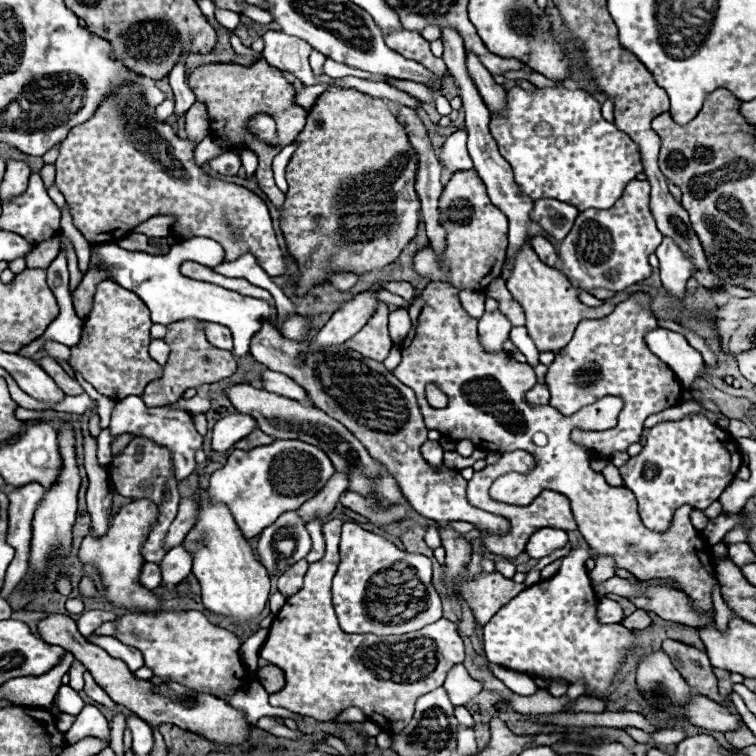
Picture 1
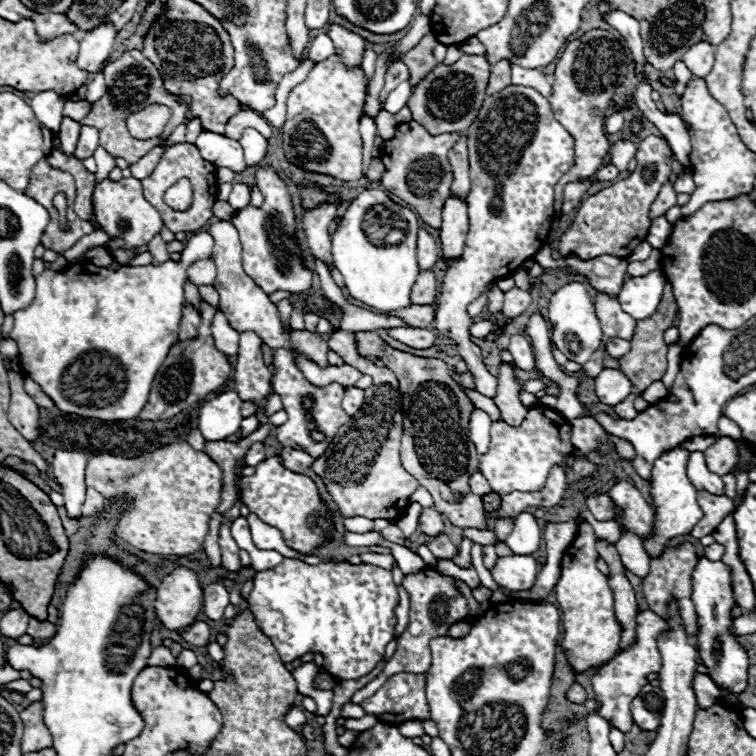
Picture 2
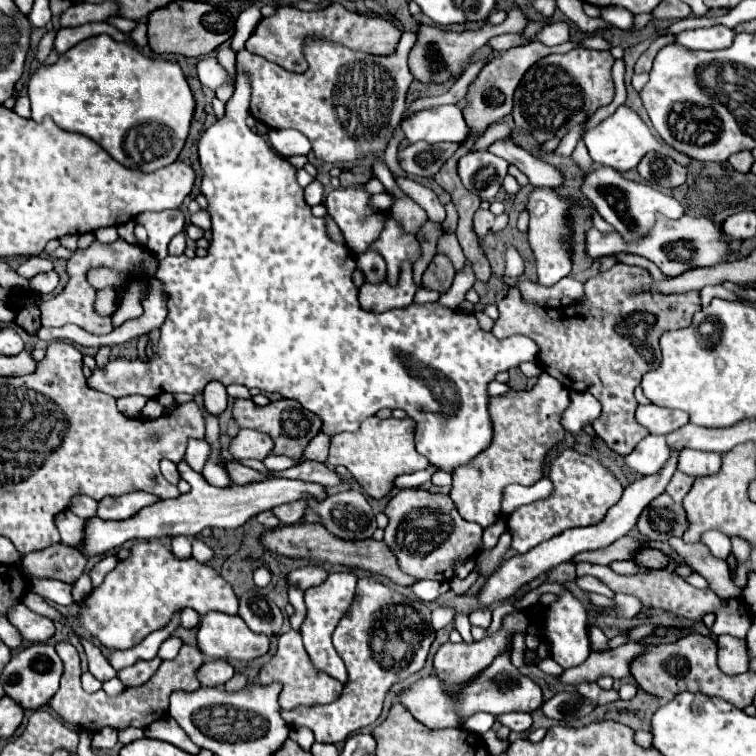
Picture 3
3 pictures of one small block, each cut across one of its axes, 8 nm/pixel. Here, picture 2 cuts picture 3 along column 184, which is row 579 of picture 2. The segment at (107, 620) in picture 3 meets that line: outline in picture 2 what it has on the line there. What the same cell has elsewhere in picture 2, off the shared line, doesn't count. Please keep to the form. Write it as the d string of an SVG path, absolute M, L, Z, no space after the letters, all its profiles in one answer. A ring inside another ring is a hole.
M582 524L570 548L562 556L562 574L554 586L554 594L562 614L566 650L574 670L584 672L610 660L620 644L620 624L614 618L614 594L608 586L608 578L596 568L596 536L590 524Z

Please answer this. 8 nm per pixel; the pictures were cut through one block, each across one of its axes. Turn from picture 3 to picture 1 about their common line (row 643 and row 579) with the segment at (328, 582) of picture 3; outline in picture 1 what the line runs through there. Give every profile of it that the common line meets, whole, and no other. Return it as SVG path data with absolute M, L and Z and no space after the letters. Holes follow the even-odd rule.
M328 520L322 526L326 540L324 558L310 564L304 574L304 586L276 614L266 644L260 648L260 656L282 668L286 676L286 686L270 694L270 706L286 708L320 722L330 722L338 712L354 706L384 732L400 734L412 720L416 698L442 686L446 672L454 664L464 662L464 642L456 624L446 618L402 636L342 632L330 592L340 562L340 530L342 520Z

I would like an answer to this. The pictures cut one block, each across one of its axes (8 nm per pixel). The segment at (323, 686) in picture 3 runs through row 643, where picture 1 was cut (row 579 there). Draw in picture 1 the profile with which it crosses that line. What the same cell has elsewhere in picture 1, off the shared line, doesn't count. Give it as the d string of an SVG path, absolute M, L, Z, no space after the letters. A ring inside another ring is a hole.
M300 560L298 564L290 566L286 572L280 574L280 578L278 578L278 590L286 598L290 598L292 594L296 594L302 588L302 578L306 574L306 568L308 568L308 562L306 560Z

